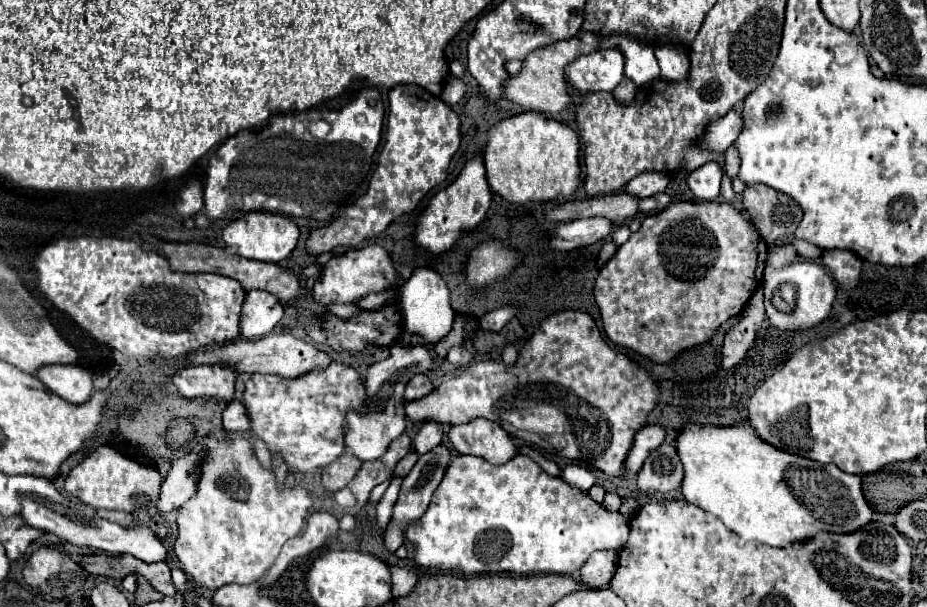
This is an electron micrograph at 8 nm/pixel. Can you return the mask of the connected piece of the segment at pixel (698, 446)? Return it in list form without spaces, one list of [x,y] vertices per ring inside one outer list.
[[[741,420],[731,426],[703,426],[697,422],[687,422],[675,438],[675,448],[685,468],[681,486],[683,498],[721,518],[721,522],[743,540],[757,540],[769,546],[787,546],[795,540],[811,538],[819,530],[847,534],[873,520],[873,512],[861,492],[859,476],[847,474],[835,464],[819,464],[811,458],[803,458],[763,442],[749,420]]]

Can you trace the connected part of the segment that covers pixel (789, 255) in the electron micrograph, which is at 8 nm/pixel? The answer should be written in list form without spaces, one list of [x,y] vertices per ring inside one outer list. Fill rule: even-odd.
[[[787,242],[783,246],[771,246],[769,248],[769,258],[767,258],[767,266],[773,266],[773,268],[783,268],[787,264],[791,264],[795,260],[795,250],[793,246]]]

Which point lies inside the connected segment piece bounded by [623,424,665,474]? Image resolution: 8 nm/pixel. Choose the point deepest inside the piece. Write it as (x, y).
(649, 437)

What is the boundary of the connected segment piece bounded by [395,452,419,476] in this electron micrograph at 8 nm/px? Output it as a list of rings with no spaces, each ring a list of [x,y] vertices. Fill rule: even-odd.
[[[409,452],[409,454],[407,454],[407,458],[405,458],[405,460],[401,460],[401,462],[397,464],[395,474],[397,474],[397,476],[407,476],[407,474],[409,474],[409,470],[415,466],[417,458],[419,458],[419,456],[417,456],[415,452]]]

